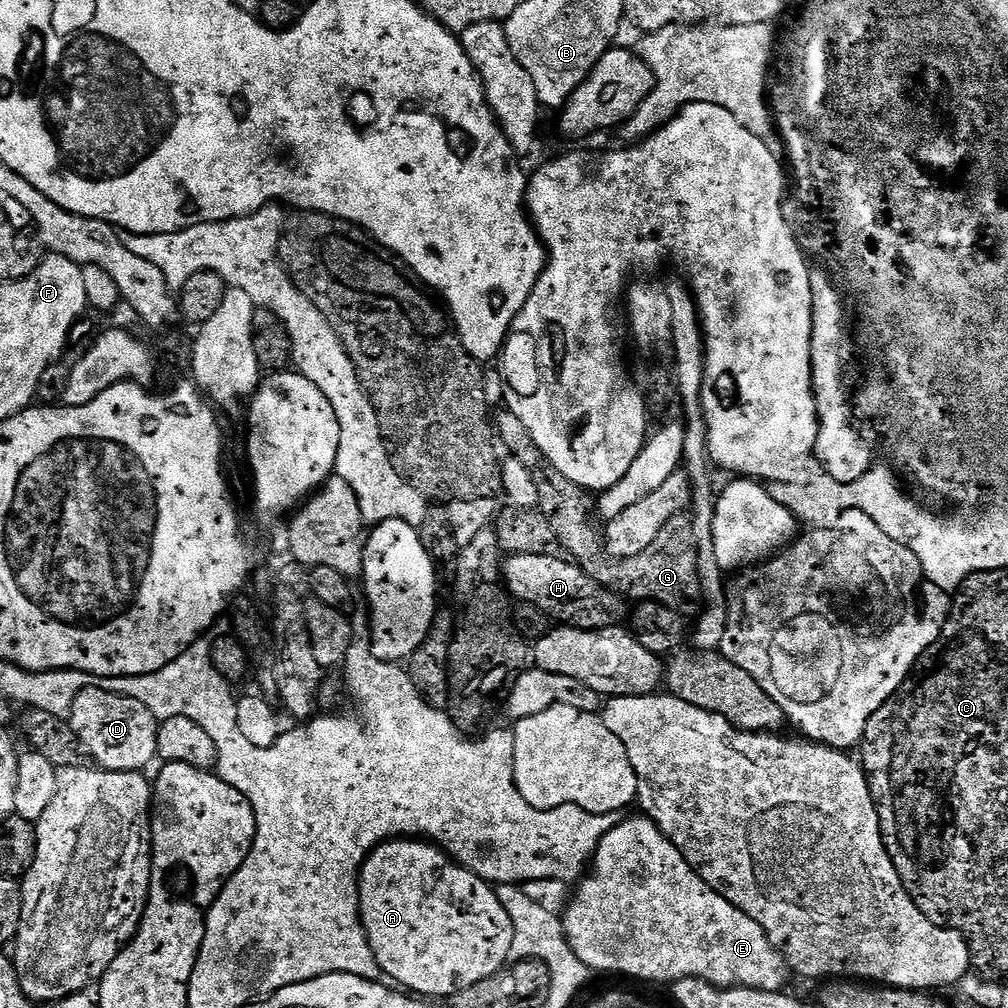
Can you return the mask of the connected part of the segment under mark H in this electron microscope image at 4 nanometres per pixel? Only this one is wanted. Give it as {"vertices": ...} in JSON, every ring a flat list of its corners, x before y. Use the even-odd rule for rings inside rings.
{"vertices":[[518,554,508,556,502,564,502,583,511,599,538,606,553,621,569,628,594,630,615,628,625,619,625,601,615,591,602,587,571,559,559,560,553,554],[624,603,624,604,623,604]]}

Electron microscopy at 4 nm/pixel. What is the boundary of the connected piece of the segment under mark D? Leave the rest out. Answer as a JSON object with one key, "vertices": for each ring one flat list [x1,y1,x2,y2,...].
{"vertices":[[87,688,74,698,74,706,66,717,81,748,106,772,144,772,151,760,157,759,158,717,142,702,97,688]]}

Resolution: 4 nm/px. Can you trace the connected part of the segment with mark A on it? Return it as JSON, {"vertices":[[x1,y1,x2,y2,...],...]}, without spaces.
{"vertices":[[419,838,387,840,386,843,379,844,364,859,364,865,360,867,360,921,364,923,368,941,374,950,381,973,385,977,389,976,389,978,387,977,389,981,397,980,401,984,397,984,401,989,420,998,433,998,432,996,450,998,455,992,461,992,486,978,490,978,503,967,507,960,507,954,510,953,510,944,514,939,514,925,510,922,506,910,502,908,502,903,496,897,496,888,487,884,481,876,475,876,464,865,456,863,443,848]]}

